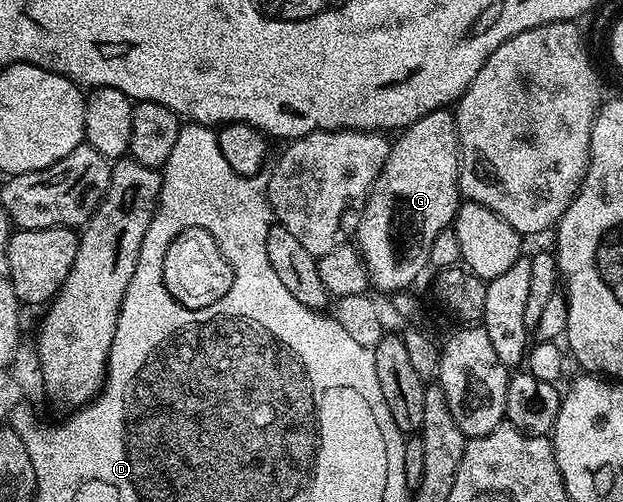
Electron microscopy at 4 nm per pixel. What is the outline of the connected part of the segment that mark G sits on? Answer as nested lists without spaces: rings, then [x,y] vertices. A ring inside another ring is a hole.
[[[443,109],[433,111],[424,117],[420,117],[420,121],[416,121],[412,126],[405,128],[390,144],[390,152],[384,161],[384,165],[380,169],[380,173],[376,177],[376,181],[370,186],[370,193],[366,196],[366,202],[361,204],[360,212],[362,216],[358,219],[358,227],[356,223],[356,235],[358,231],[358,240],[356,246],[362,253],[362,259],[366,262],[366,275],[370,279],[370,287],[378,291],[390,291],[389,293],[402,293],[407,290],[409,283],[414,283],[418,279],[418,274],[422,270],[427,270],[430,262],[430,250],[432,249],[432,241],[436,241],[436,237],[445,227],[451,226],[454,221],[454,215],[458,211],[460,202],[460,192],[458,190],[458,126],[454,123],[454,111]]]

